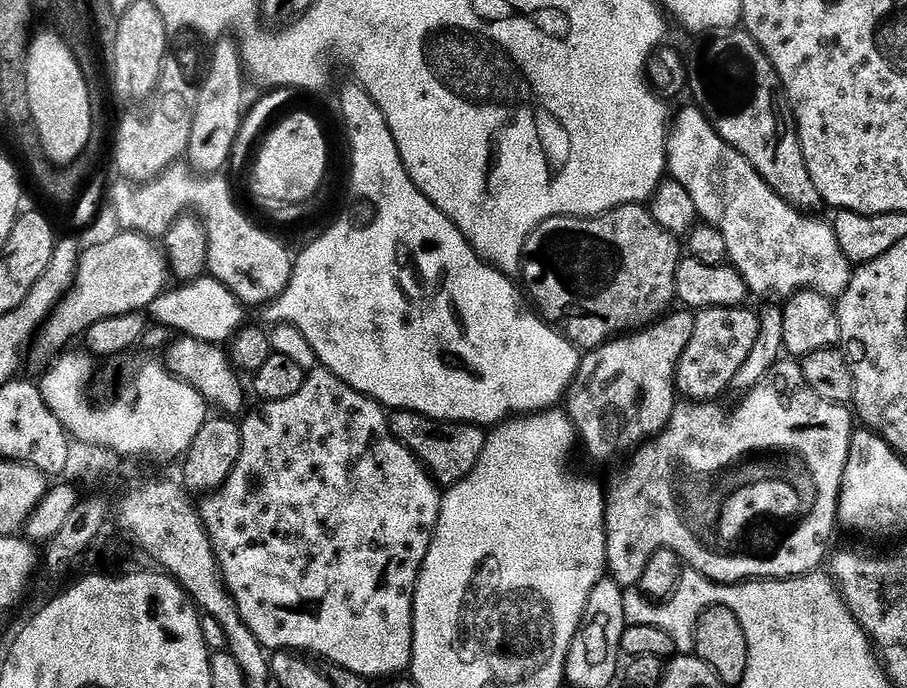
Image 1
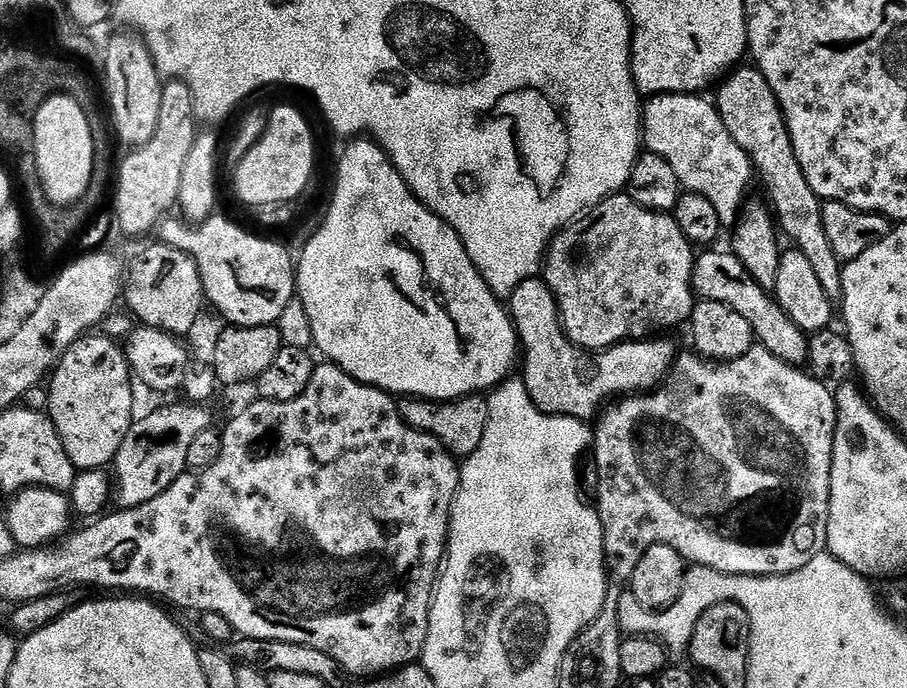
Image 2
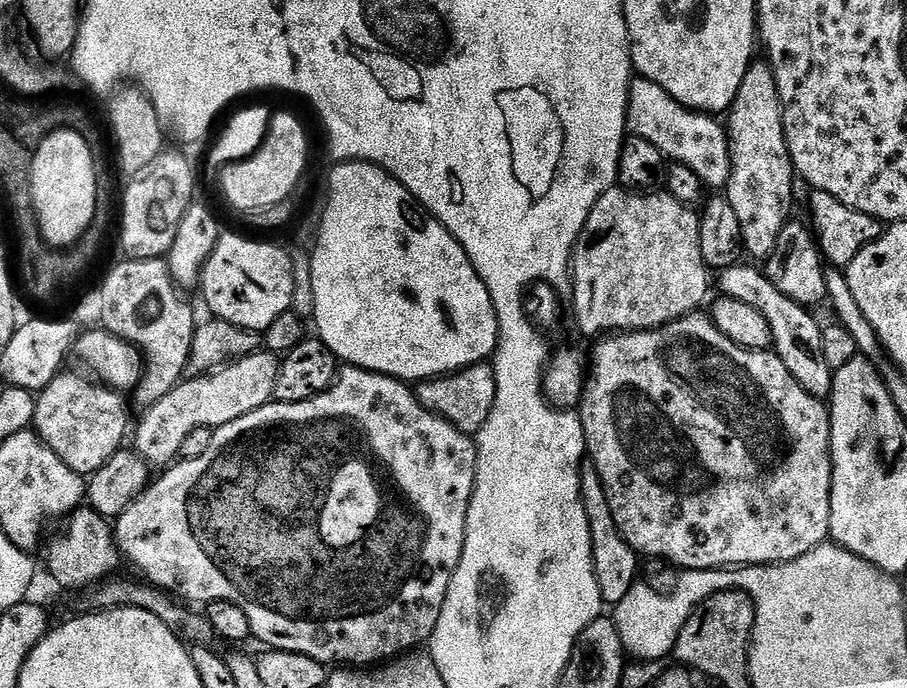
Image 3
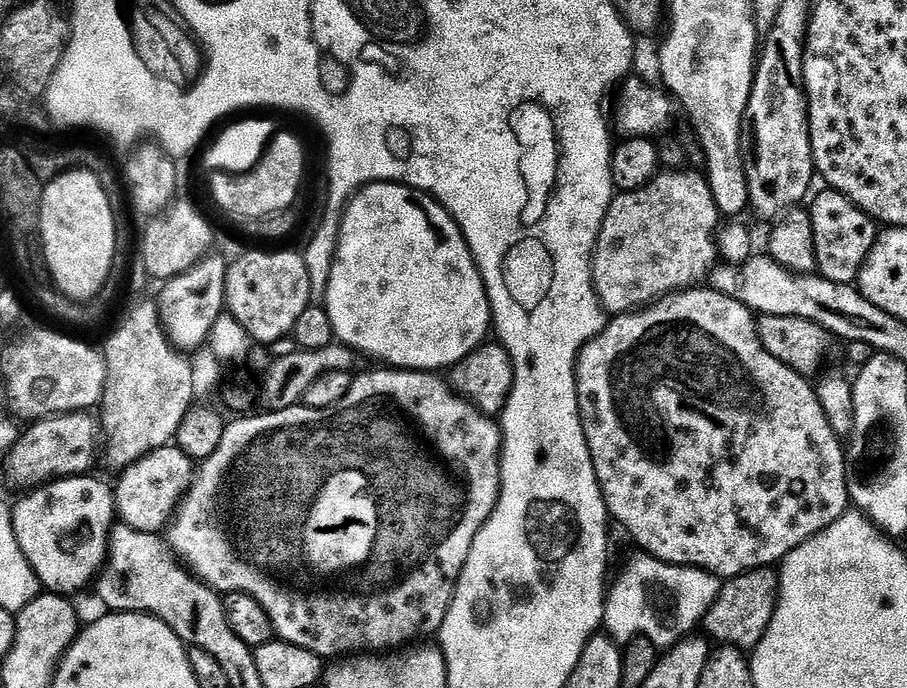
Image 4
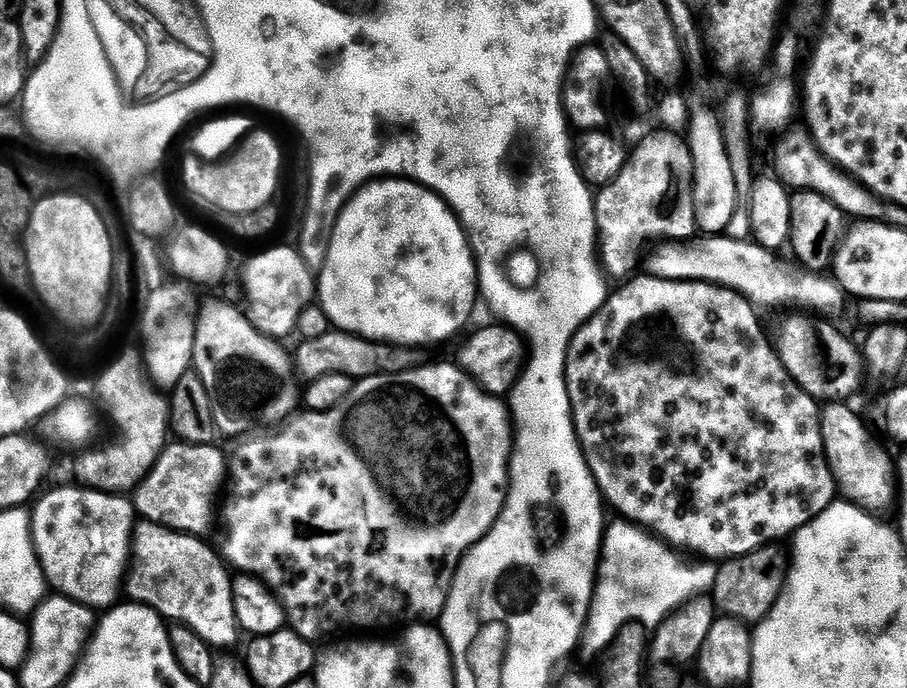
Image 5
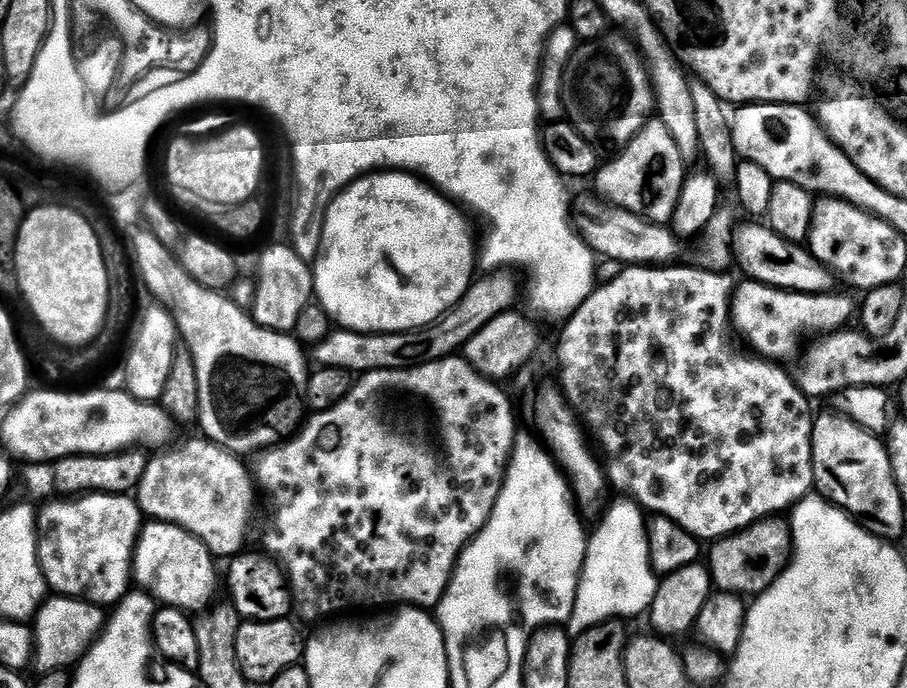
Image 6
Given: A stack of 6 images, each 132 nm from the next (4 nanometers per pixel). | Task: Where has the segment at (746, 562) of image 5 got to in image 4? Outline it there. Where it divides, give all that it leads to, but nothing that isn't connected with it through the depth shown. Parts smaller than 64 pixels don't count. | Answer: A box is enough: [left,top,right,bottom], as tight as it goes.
[702,570,778,650]

